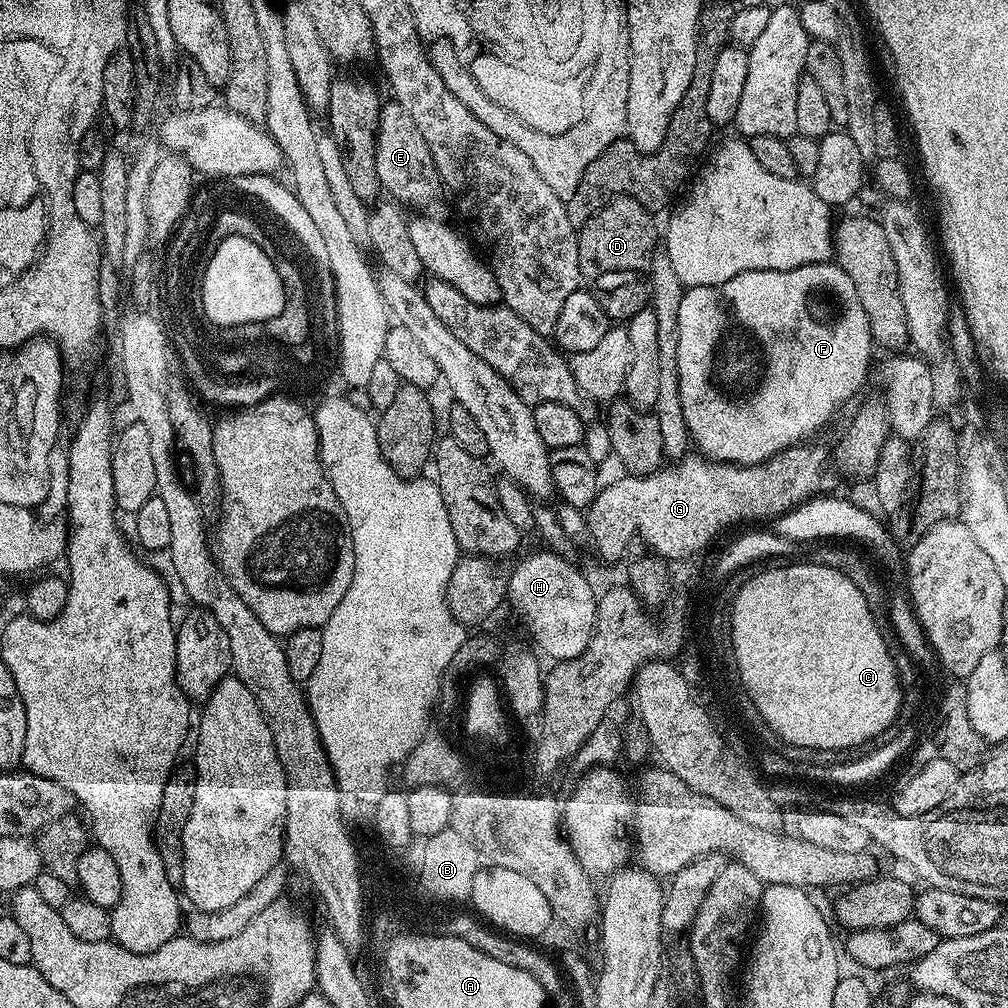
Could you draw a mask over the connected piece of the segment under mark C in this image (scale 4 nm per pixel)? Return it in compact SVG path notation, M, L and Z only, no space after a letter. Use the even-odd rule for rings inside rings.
M811 562L805 564L788 564L785 568L768 568L757 576L752 576L740 588L736 601L731 601L734 610L734 646L740 652L740 668L742 678L748 680L756 696L756 704L761 705L762 718L784 744L793 744L799 748L821 748L822 750L853 750L859 744L875 738L879 732L884 732L896 720L896 715L902 711L902 683L897 676L893 649L882 640L879 626L875 624L862 590L858 590L846 575L836 569Z

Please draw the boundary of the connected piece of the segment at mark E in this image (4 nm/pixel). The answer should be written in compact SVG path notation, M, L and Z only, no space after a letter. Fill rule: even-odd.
M395 102L385 103L380 110L380 121L376 134L377 170L381 189L389 192L393 201L401 205L413 204L416 210L428 210L442 193L442 181L436 173L436 163L422 138L422 130L402 106ZM404 203L404 204L403 204ZM424 207L424 208L420 208Z

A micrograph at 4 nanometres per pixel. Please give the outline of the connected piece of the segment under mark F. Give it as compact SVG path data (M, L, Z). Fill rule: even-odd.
M836 262L798 266L794 270L754 270L730 278L730 282L688 288L678 306L676 333L676 373L680 376L678 394L688 435L691 443L700 447L697 448L699 455L725 464L765 464L771 456L787 452L789 448L815 437L812 435L863 386L874 349L870 318L866 310L862 310L858 290L854 290L854 278L850 278L850 274L846 274ZM815 292L829 296L840 307L836 317L825 324L819 324L808 309L808 296ZM743 327L756 339L764 355L760 380L744 380L736 364L724 372L719 354L712 352L723 336L734 347L742 347Z

